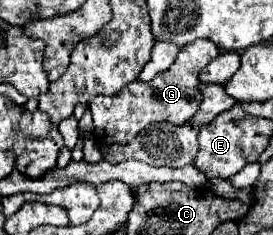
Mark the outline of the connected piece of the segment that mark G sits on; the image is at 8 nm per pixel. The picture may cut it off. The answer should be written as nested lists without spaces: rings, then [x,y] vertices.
[[[199,39],[191,45],[185,45],[179,51],[175,63],[167,71],[155,75],[151,81],[133,81],[115,97],[95,97],[91,101],[91,113],[95,123],[93,137],[97,139],[97,143],[129,143],[143,127],[153,121],[171,121],[175,125],[187,123],[187,119],[191,119],[199,109],[201,101],[201,93],[197,91],[197,75],[217,55],[219,49],[215,47],[215,43],[211,43],[209,39]]]

